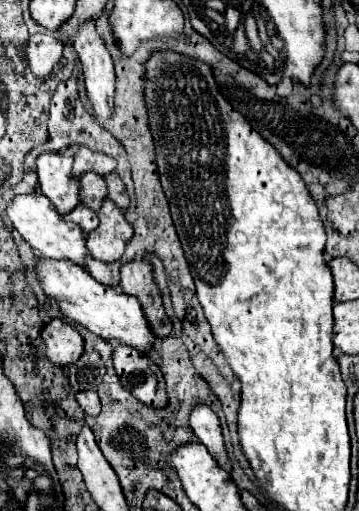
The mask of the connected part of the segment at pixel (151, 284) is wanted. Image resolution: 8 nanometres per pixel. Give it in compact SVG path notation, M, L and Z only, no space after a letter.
M141 258L123 264L119 286L125 294L131 294L141 302L143 312L157 338L165 338L167 334L171 334L173 324L163 308L161 290L153 278L153 266L149 260Z

